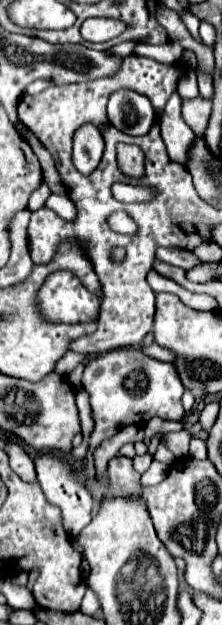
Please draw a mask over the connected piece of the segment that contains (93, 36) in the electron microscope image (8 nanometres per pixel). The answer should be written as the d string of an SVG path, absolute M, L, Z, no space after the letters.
M88 18L82 24L82 38L88 42L106 42L126 29L126 24L110 18Z

